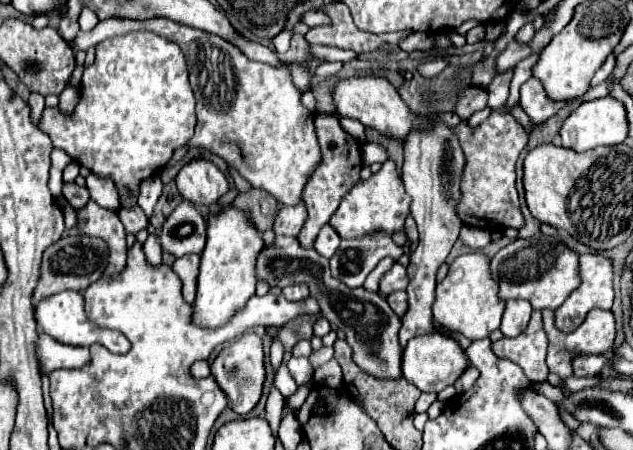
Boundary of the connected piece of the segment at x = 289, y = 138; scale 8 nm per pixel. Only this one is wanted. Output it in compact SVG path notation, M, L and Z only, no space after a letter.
M112 16L100 20L90 32L80 32L74 48L86 50L106 38L126 36L138 30L148 30L176 42L186 56L198 116L196 132L186 146L222 156L244 180L252 184L252 188L266 190L278 202L298 202L302 188L314 172L315 165L321 162L322 154L314 114L302 106L300 94L290 82L290 74L284 68L272 68L250 60L240 52L240 48L218 36L210 36L198 28L166 18L126 20Z

